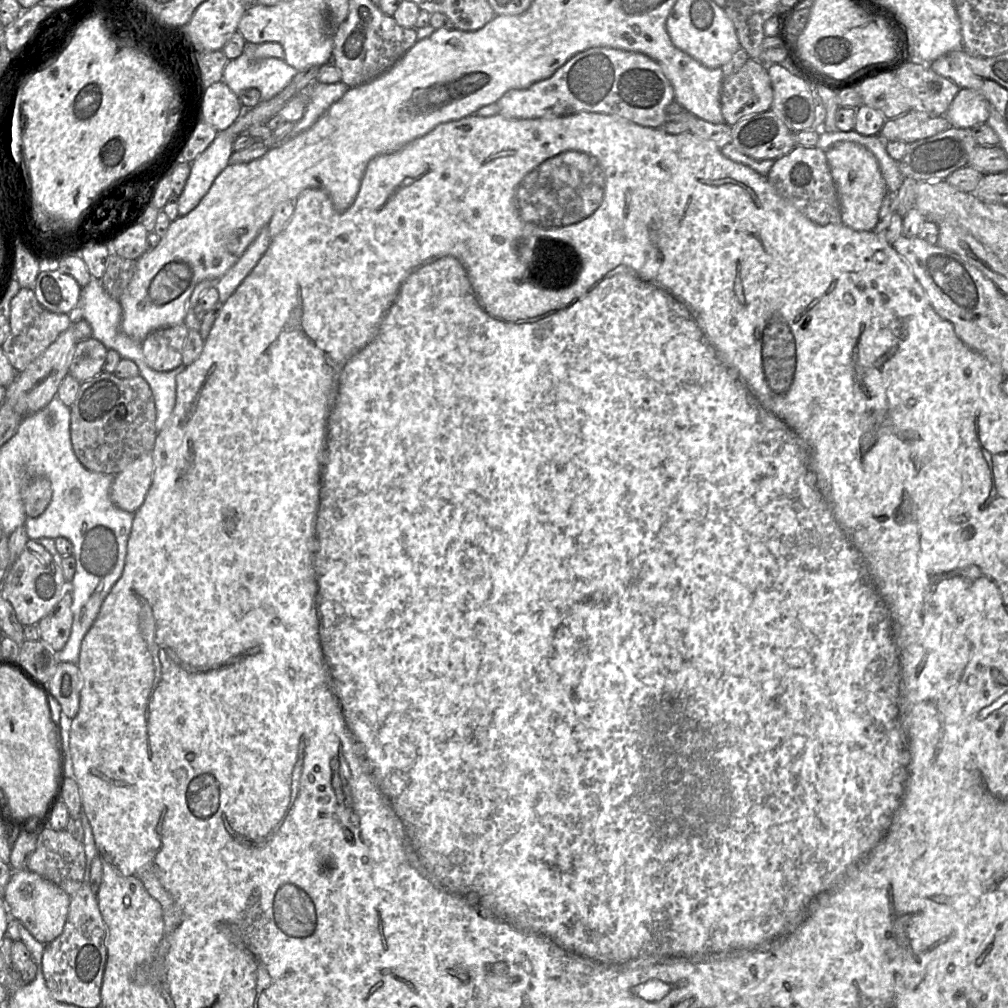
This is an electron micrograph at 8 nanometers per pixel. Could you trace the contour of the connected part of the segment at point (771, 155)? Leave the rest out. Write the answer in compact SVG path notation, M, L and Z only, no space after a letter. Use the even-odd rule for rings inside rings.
M769 109L734 124L731 143L755 160L777 160L796 147L796 133Z

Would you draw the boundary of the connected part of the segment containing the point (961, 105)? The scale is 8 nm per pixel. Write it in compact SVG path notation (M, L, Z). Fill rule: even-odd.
M960 88L945 113L952 127L971 128L985 123L990 114L989 101L979 92Z

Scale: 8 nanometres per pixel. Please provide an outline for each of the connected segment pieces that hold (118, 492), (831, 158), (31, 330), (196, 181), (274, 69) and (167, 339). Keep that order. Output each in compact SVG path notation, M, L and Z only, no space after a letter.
M149 451L114 476L110 489L112 502L126 512L137 512L145 501L153 478L153 451Z
M849 141L836 143L825 152L838 194L842 223L856 231L872 231L880 220L880 206L888 193L877 159L864 146Z
M21 288L10 303L10 332L1 345L10 364L21 372L39 357L75 321L73 313L55 313L44 308L37 300L34 291Z
M218 131L213 142L192 162L189 177L185 183L182 193L179 195L178 215L185 216L193 210L206 195L212 183L221 171L229 164L233 153L233 143L239 135L228 131Z
M245 53L229 60L222 81L239 97L246 89L260 91L261 101L277 95L298 72L284 60L275 57L250 60Z
M180 323L149 333L142 342L147 365L158 372L169 372L179 367L188 331L185 323Z

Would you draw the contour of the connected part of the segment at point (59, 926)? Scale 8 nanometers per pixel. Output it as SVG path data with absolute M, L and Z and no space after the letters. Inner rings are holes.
M29 869L13 871L2 896L14 919L19 920L39 942L47 945L62 933L71 896L51 881Z

